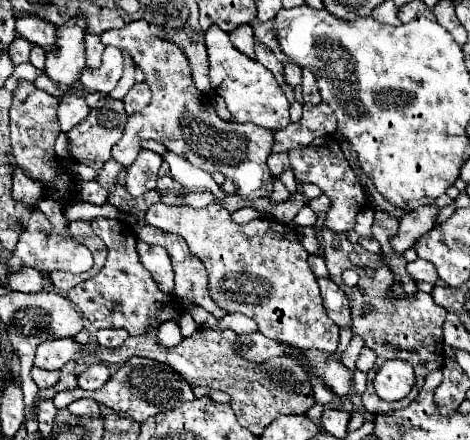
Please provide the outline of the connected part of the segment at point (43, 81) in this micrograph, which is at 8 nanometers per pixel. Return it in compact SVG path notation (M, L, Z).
M40 74L40 76L34 80L34 86L40 88L40 90L44 90L44 92L48 92L48 94L52 94L52 96L60 96L60 94L62 94L62 92L60 92L60 86L56 86L46 74Z

